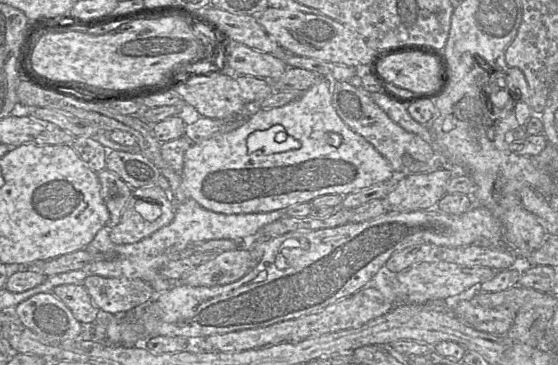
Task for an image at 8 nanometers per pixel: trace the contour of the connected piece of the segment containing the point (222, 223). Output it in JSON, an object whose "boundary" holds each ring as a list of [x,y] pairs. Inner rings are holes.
{"boundary":[[[188,199],[183,203],[176,203],[173,221],[155,231],[138,242],[130,244],[114,244],[109,233],[112,228],[102,227],[93,240],[85,247],[88,252],[114,254],[109,260],[88,263],[83,270],[87,274],[103,277],[138,278],[148,282],[155,293],[168,290],[174,282],[160,274],[161,266],[173,256],[190,253],[194,245],[213,239],[230,239],[235,242],[248,242],[255,238],[267,224],[283,217],[283,210],[246,214],[225,214],[207,210],[195,200]]]}

